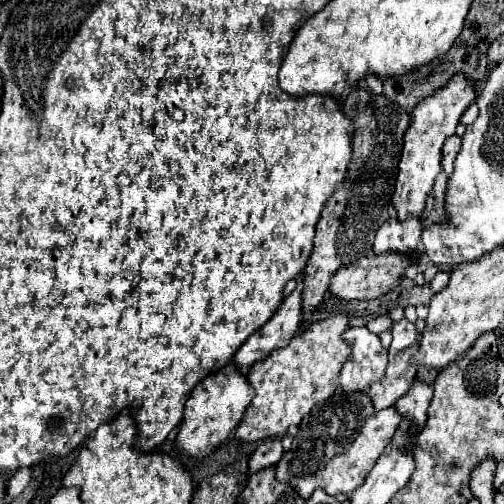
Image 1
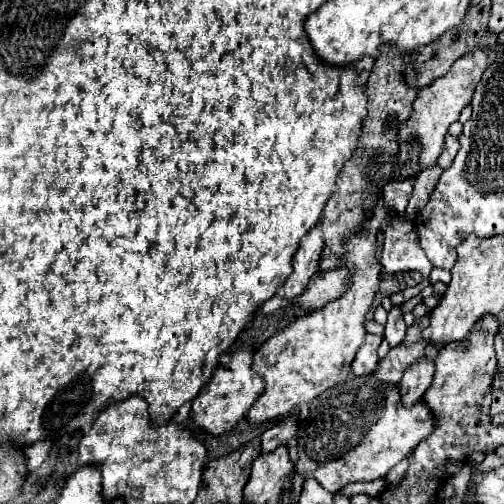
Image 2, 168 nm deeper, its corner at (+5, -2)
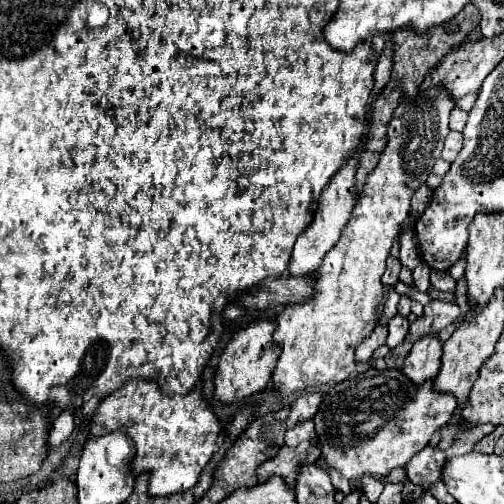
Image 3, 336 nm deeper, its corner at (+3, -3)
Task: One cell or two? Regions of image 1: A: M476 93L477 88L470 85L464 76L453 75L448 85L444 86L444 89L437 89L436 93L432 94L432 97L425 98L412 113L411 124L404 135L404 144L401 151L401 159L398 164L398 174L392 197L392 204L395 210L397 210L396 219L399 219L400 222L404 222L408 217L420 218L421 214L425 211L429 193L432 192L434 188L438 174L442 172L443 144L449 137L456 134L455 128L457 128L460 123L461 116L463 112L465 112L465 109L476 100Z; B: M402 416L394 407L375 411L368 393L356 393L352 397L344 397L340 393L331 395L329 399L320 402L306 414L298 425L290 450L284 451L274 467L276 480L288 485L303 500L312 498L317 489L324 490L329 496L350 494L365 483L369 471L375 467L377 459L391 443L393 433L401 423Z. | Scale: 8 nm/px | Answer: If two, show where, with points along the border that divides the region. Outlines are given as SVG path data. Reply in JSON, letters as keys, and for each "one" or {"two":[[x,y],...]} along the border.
{"A":"one","B":"one"}

